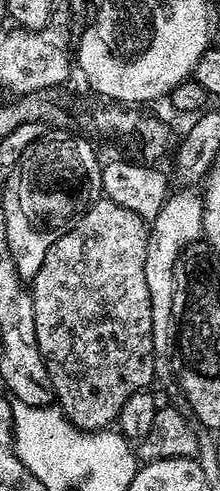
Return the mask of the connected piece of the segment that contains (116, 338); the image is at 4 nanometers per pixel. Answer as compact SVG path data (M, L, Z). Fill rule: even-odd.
M99 198L90 205L87 212L70 227L64 235L59 236L56 242L52 242L52 246L48 250L48 254L44 254L44 266L40 266L40 274L36 274L36 278L32 282L32 291L34 294L34 309L36 310L36 342L38 349L42 355L42 360L46 363L46 369L50 375L50 385L54 388L54 395L56 397L56 404L64 413L70 423L81 428L84 432L96 432L99 430L106 430L117 421L120 410L124 406L124 402L128 402L128 398L132 398L132 394L141 392L151 387L150 383L155 383L156 377L154 375L154 351L152 350L152 306L148 298L148 278L144 278L144 254L148 254L148 238L150 237L150 230L147 221L141 220L136 214L132 214L132 210L124 210L124 206L116 206L116 202Z

